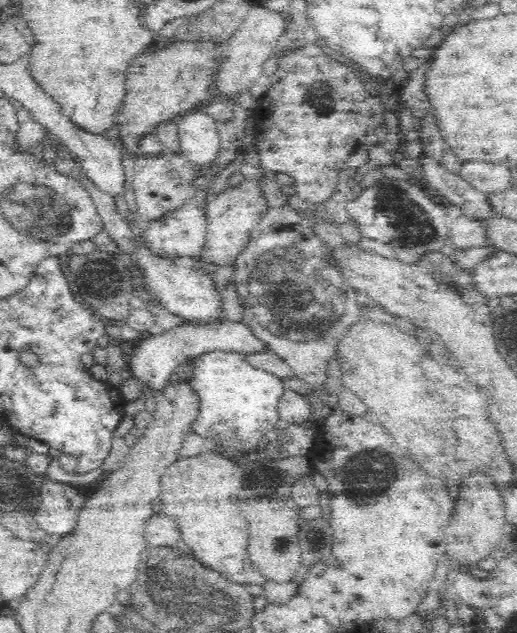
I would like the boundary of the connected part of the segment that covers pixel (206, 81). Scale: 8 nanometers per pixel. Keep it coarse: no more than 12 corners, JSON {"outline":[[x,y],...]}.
{"outline":[[226,38],[138,54],[115,116],[133,157],[144,133],[212,98]]}

